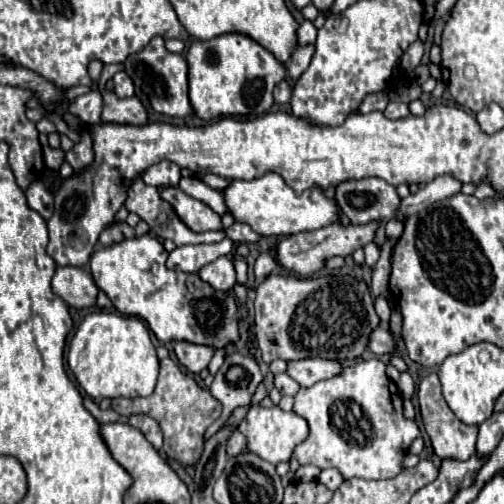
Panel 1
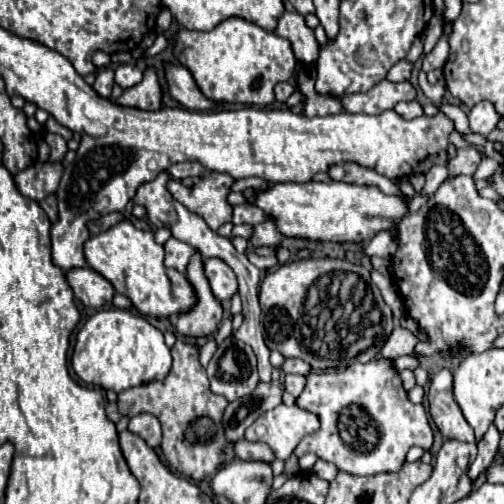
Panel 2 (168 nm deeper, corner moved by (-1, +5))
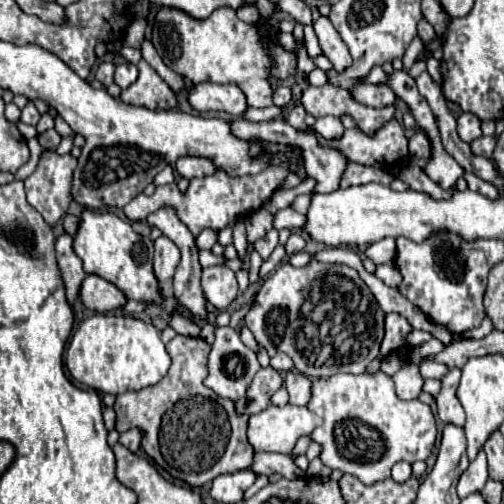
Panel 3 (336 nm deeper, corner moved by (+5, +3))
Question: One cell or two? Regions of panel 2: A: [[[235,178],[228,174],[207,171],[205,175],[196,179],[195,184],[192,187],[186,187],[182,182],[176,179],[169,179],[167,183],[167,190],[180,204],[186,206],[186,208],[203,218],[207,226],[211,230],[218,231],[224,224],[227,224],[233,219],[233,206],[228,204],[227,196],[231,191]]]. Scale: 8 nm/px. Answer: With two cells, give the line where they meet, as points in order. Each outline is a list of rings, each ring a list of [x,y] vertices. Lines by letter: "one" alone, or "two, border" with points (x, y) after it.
A: one

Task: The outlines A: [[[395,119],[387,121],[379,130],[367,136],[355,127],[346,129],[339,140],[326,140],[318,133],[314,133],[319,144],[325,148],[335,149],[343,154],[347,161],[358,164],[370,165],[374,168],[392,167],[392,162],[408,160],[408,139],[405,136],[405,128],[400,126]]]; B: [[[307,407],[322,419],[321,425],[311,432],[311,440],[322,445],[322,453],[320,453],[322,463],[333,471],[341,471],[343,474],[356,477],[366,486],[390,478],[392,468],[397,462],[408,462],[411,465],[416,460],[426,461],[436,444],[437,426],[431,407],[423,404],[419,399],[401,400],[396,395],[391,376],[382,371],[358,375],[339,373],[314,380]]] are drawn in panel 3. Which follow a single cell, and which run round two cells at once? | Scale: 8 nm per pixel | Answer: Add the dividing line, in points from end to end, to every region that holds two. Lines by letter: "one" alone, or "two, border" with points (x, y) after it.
A: one
B: one

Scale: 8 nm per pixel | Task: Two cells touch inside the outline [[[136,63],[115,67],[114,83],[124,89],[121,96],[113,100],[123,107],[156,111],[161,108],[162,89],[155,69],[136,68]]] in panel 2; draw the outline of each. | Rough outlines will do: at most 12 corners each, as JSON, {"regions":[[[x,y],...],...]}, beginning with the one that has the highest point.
{"regions":[[[136,63],[115,67],[114,83],[127,89],[143,79]],[[144,68],[141,82],[113,102],[156,111],[163,92],[156,70]]]}

